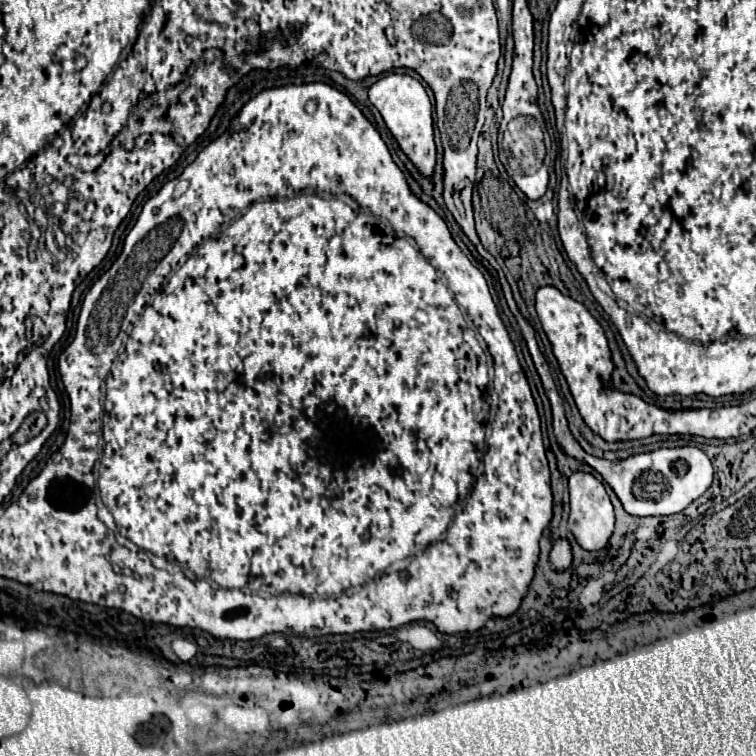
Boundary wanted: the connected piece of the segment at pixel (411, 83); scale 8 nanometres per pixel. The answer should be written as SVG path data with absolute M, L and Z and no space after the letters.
M386 74L380 76L370 86L368 98L382 114L386 126L400 144L402 152L406 152L406 156L416 164L416 168L424 176L432 176L436 162L436 144L434 144L434 128L432 128L432 106L424 86L408 74Z

